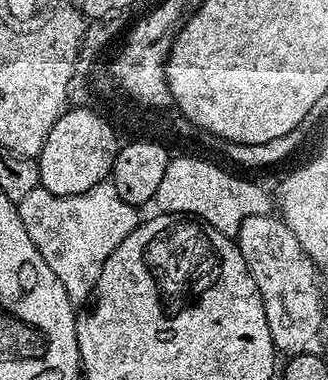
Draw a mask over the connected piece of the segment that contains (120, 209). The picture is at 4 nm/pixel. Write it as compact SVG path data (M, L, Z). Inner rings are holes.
M111 181L77 195L55 195L38 186L34 193L22 197L18 210L26 233L30 233L30 241L34 241L38 253L42 253L42 261L54 269L54 277L62 281L62 289L66 289L66 297L70 297L74 305L88 302L98 277L102 277L106 257L130 237L138 222L137 208L118 197L118 189L114 189Z

